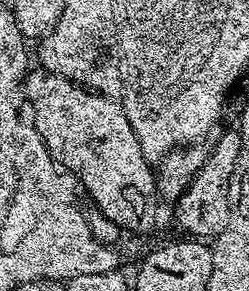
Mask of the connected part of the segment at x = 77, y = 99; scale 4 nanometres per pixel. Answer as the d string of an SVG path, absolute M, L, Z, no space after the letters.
M42 66L36 69L36 72L34 69L27 74L27 97L35 111L37 130L51 155L68 172L74 172L79 177L82 187L88 193L95 192L94 207L104 220L112 225L120 224L131 232L149 231L155 224L155 215L159 212L159 204L161 205L155 181L156 169L143 157L141 142L137 142L137 134L133 134L133 126L129 126L129 118L122 103L114 96L92 92L90 88L84 88L61 74L48 72Z

